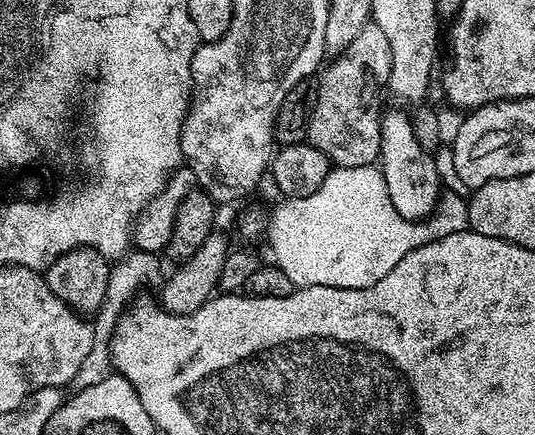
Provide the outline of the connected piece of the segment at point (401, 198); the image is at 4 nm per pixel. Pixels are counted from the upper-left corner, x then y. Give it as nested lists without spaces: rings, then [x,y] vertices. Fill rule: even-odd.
[[[390,110],[383,114],[380,170],[384,185],[388,185],[388,197],[392,197],[392,205],[396,205],[396,213],[400,213],[400,217],[422,221],[433,216],[439,206],[444,184],[438,180],[438,167],[433,158],[435,156],[416,141],[409,114]]]

